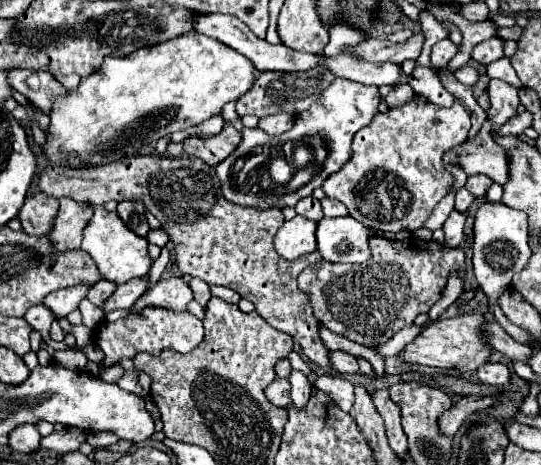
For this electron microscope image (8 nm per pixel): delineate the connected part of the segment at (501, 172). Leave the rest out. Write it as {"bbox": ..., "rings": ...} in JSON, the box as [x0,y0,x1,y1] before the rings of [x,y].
{"bbox":[444,120,510,185],"rings":[[[485,120],[474,141],[466,141],[444,155],[446,163],[458,163],[466,175],[488,175],[504,185],[510,177],[510,153],[490,137],[491,123]]]}

